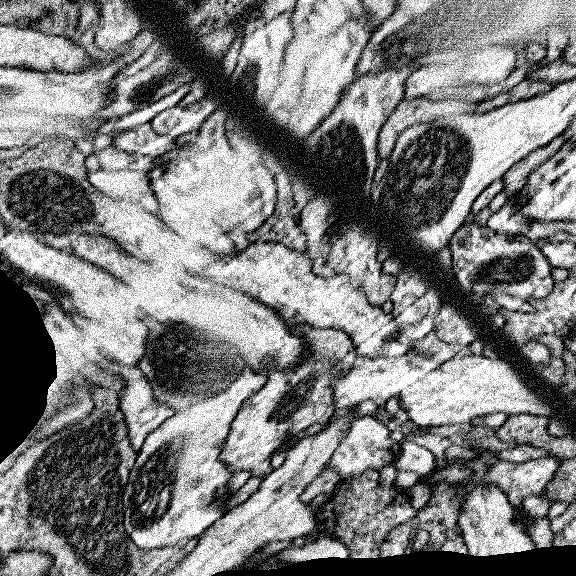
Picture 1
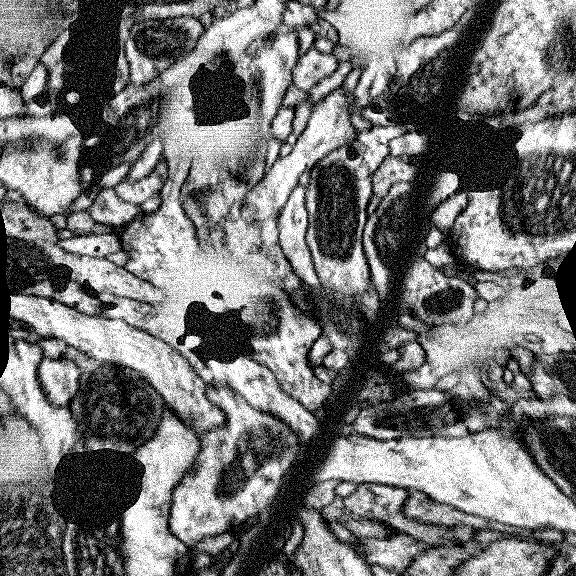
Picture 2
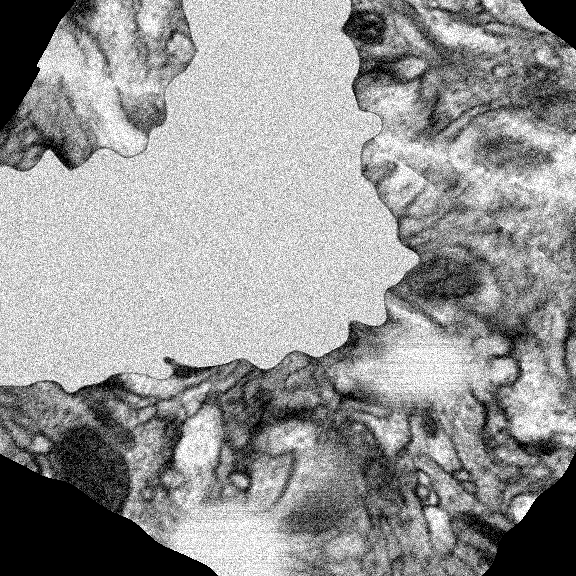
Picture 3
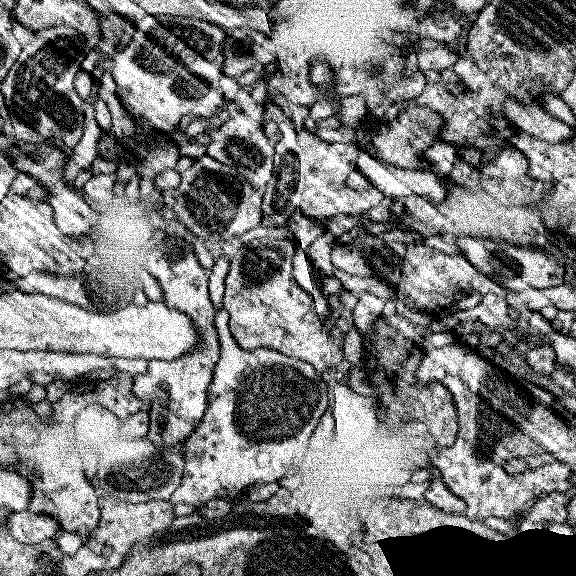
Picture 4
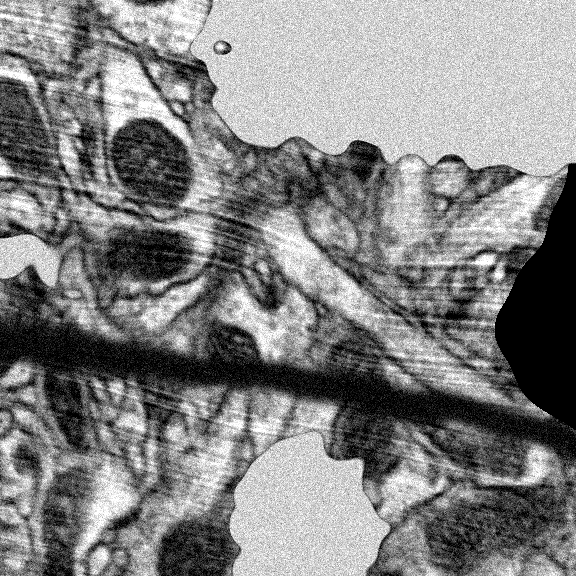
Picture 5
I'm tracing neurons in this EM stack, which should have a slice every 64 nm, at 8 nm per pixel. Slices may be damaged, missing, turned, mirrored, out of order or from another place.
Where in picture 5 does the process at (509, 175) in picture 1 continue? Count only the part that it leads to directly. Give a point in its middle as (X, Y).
(155, 70)

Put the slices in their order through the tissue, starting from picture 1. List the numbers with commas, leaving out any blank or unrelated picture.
1, 2, 5, 3, 4

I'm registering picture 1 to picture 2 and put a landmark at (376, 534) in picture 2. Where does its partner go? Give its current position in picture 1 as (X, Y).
(522, 461)

